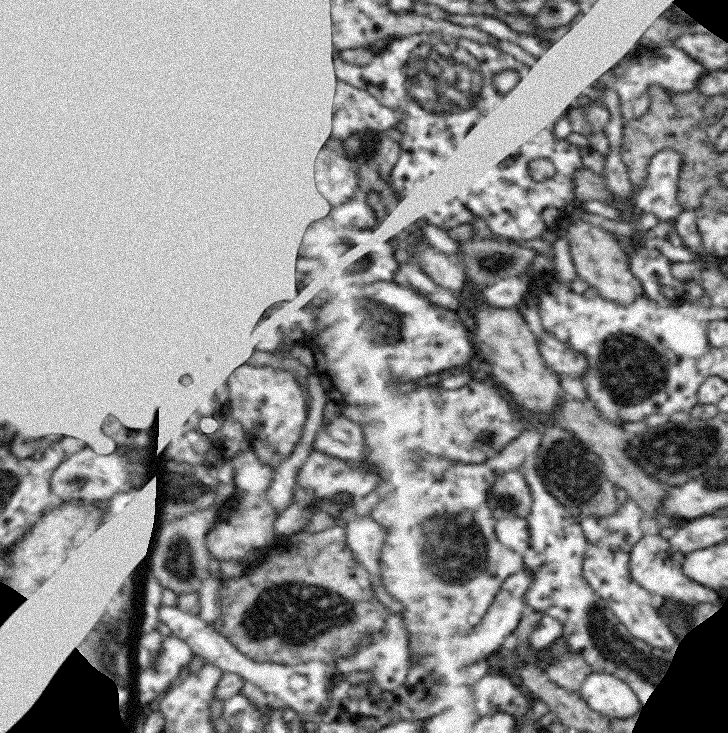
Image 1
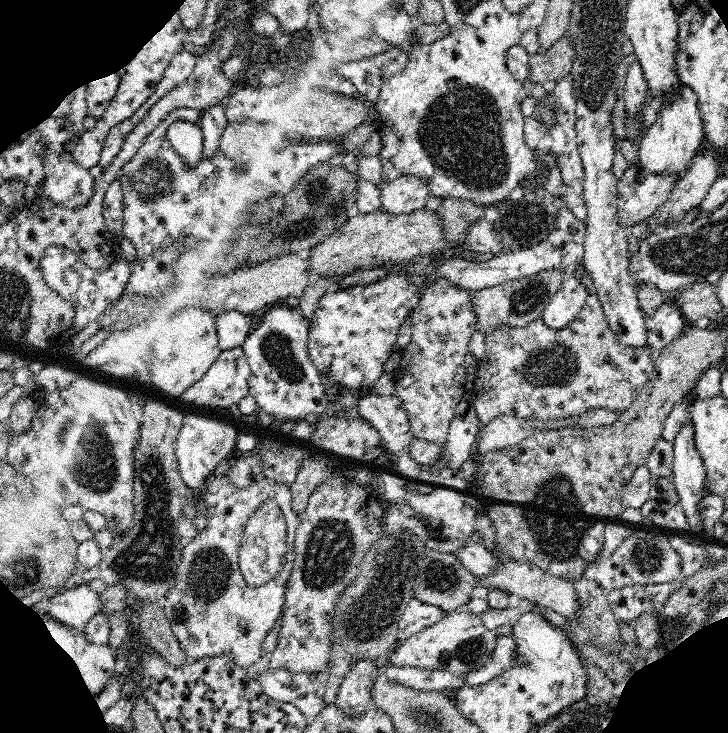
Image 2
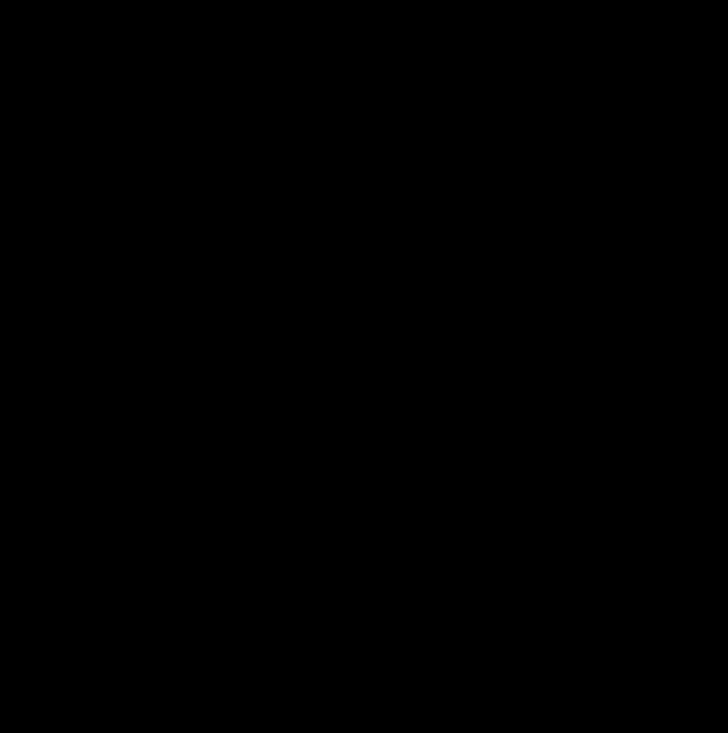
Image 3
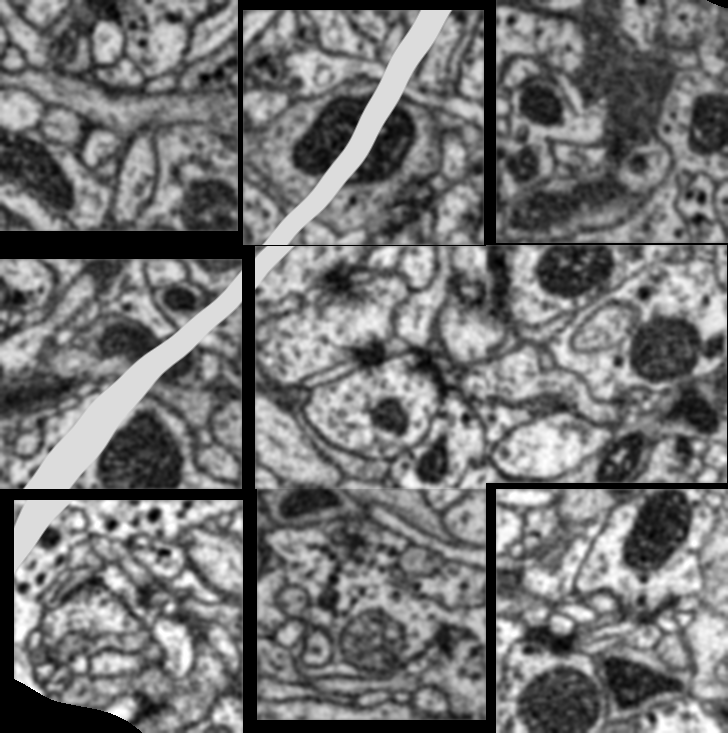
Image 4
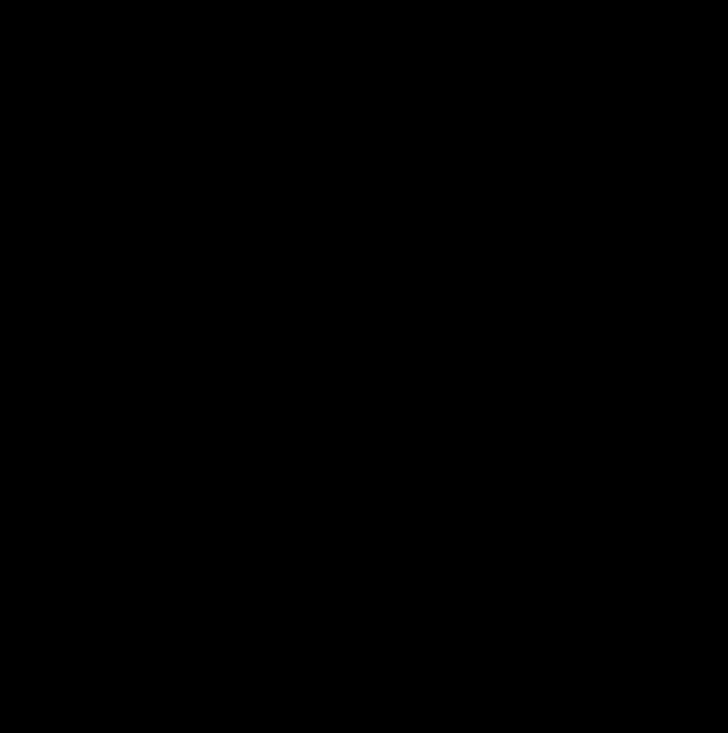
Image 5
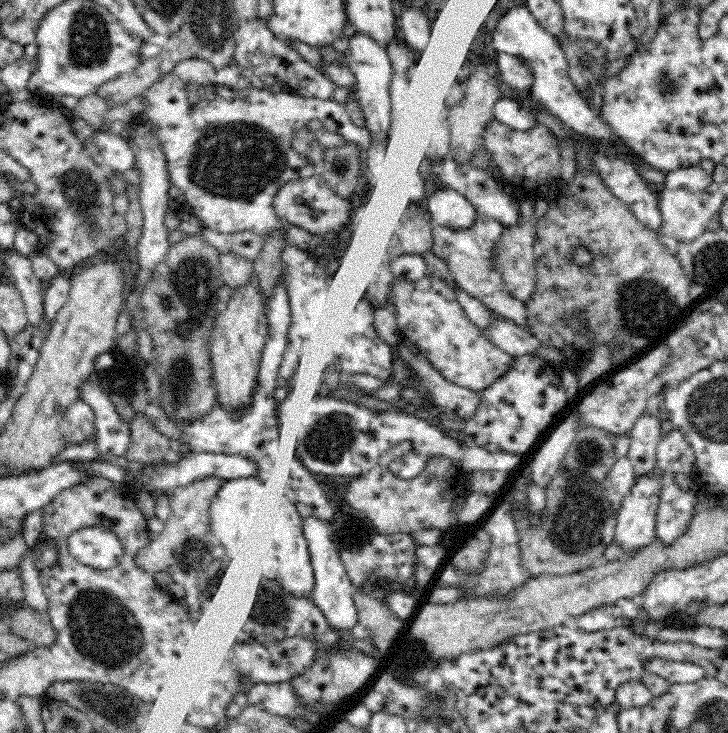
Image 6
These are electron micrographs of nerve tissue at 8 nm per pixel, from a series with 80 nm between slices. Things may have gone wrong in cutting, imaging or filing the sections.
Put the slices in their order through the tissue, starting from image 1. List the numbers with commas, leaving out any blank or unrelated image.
1, 4, 2, 6

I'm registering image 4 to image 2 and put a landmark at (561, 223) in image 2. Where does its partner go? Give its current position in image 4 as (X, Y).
(109, 322)

